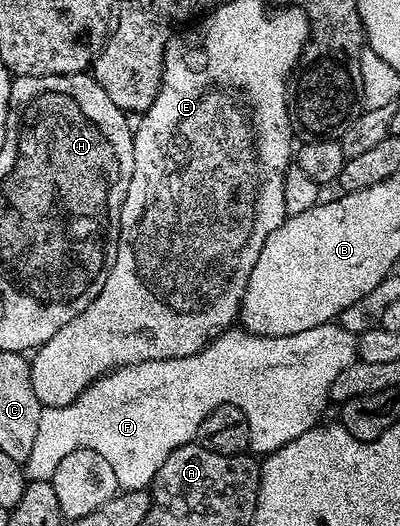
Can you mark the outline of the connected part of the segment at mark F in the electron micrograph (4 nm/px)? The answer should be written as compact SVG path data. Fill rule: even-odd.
M335 321L306 332L273 338L249 334L240 328L225 329L194 356L119 367L103 378L97 378L70 404L43 407L38 420L38 436L34 436L34 448L30 448L28 461L23 463L24 473L31 481L51 482L58 464L70 456L70 452L93 450L110 460L121 491L145 491L152 477L155 479L159 475L166 456L193 441L202 420L206 420L206 416L219 406L227 405L241 410L247 418L252 437L251 449L257 450L255 453L260 456L273 454L321 421L320 413L330 402L330 384L334 384L342 368L357 358L357 335L341 330Z

